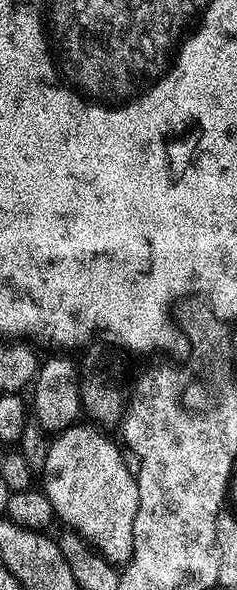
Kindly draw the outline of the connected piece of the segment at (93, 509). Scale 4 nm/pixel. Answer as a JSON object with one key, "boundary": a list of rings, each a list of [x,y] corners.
{"boundary":[[[74,425],[68,427],[66,431],[54,434],[52,436],[51,442],[49,444],[49,452],[47,453],[47,461],[45,462],[43,468],[43,476],[45,475],[45,484],[43,484],[43,490],[46,497],[51,501],[53,506],[53,514],[58,520],[61,519],[65,522],[64,526],[70,531],[75,531],[77,534],[81,535],[87,542],[95,548],[98,553],[103,556],[108,563],[114,565],[124,565],[129,562],[129,558],[133,556],[133,530],[135,529],[135,513],[139,509],[139,489],[137,488],[137,476],[132,475],[127,471],[124,465],[124,457],[122,455],[122,448],[120,446],[116,447],[115,444],[109,440],[110,436],[106,432],[92,426],[84,425]]]}

